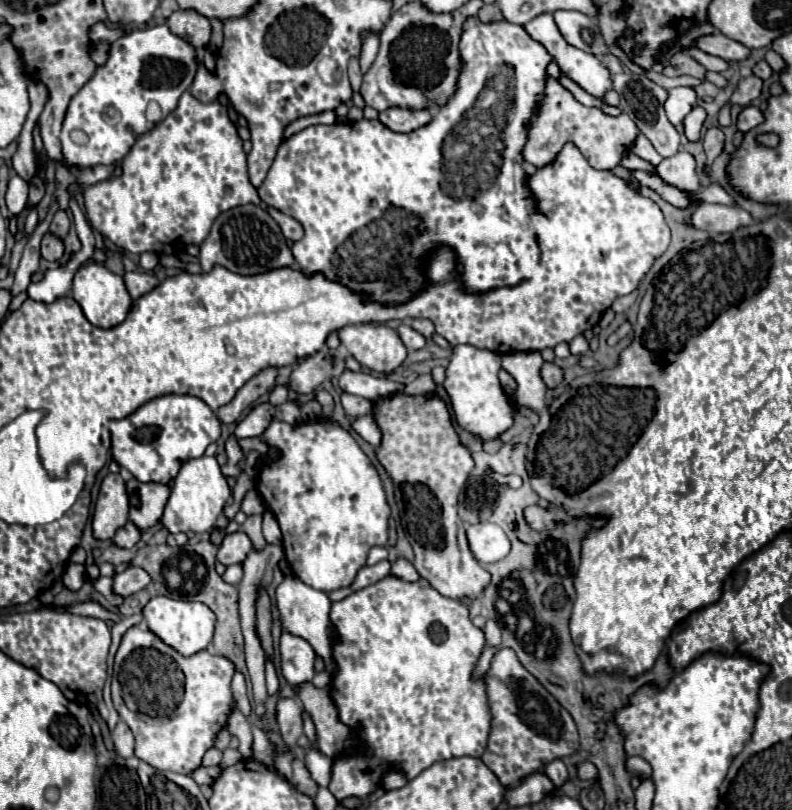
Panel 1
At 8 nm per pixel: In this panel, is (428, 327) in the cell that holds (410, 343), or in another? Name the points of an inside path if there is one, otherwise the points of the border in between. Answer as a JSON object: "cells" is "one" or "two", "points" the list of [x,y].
{"cells":"two","points":[[407,321],[408,324],[411,325],[413,329],[415,329],[415,331],[418,331],[421,335],[423,335],[423,337],[426,337],[429,341]]}

